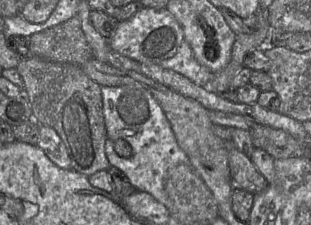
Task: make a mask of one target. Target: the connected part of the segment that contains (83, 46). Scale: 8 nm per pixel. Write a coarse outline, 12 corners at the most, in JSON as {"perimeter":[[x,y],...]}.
{"perimeter":[[79,17],[29,36],[34,57],[82,66],[93,57]]}

